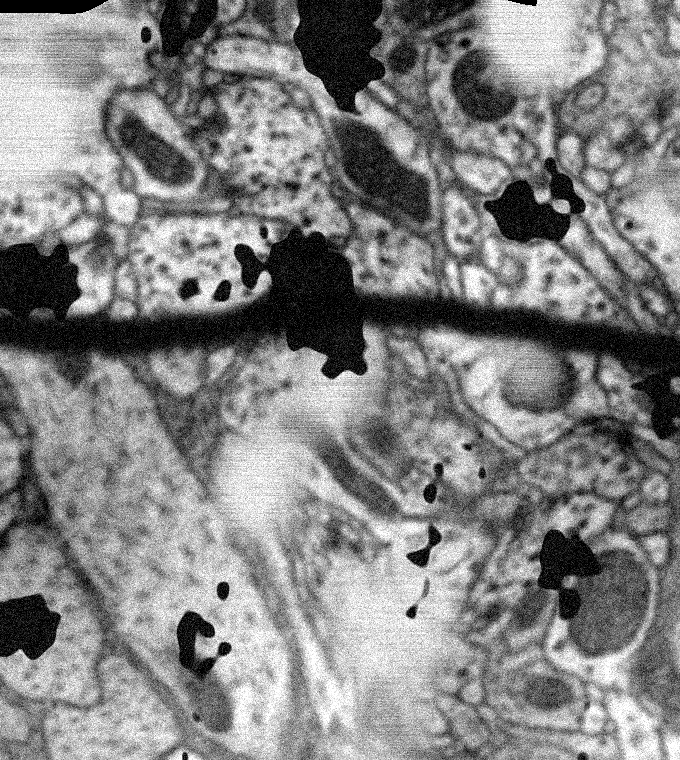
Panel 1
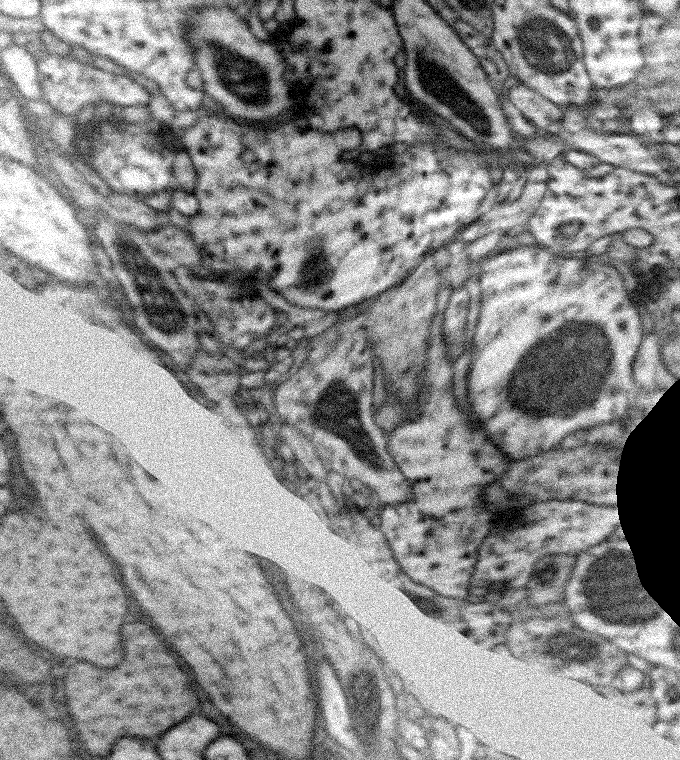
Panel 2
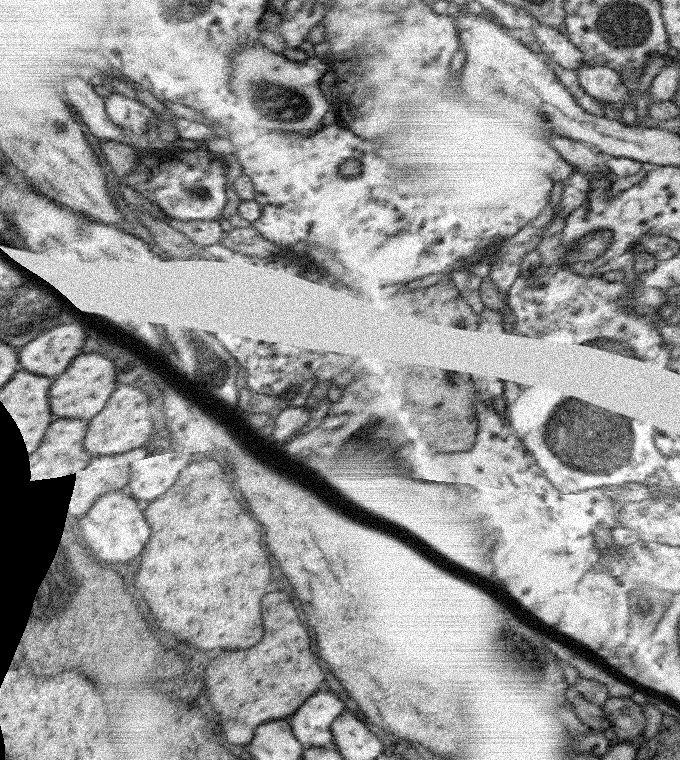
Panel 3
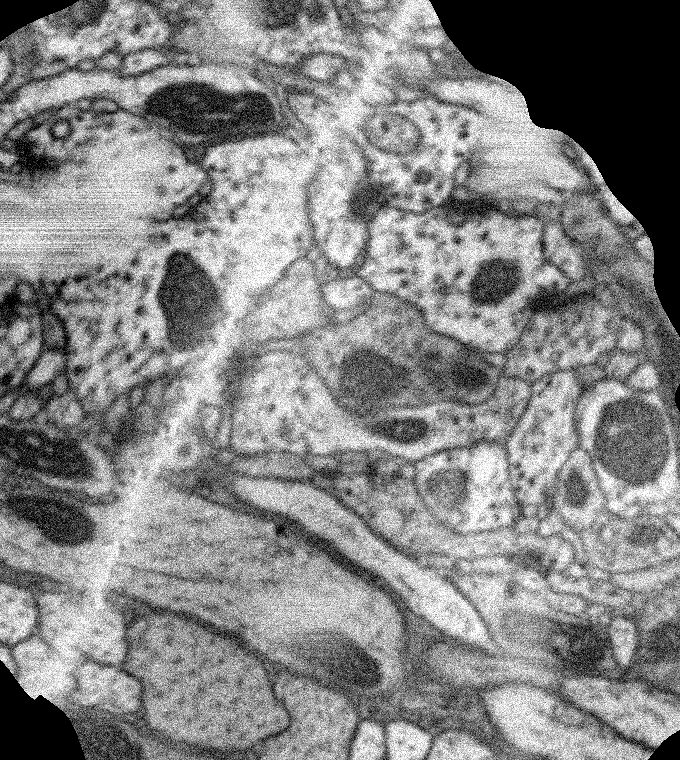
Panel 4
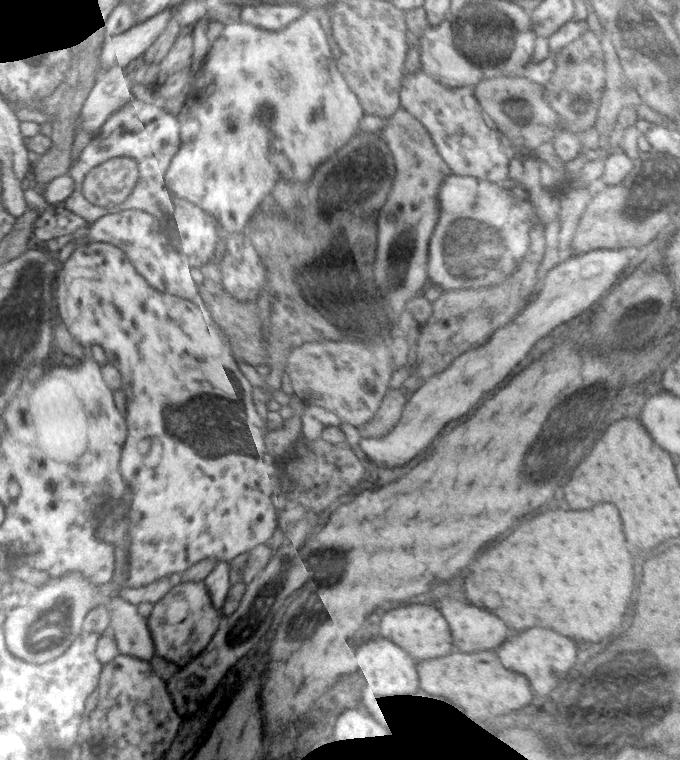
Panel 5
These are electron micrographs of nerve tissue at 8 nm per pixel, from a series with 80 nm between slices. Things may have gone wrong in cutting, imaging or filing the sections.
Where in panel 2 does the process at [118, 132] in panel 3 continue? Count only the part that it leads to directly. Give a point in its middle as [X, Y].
[18, 62]

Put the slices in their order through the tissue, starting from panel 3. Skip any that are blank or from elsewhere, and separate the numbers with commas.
3, 2, 1, 4, 5

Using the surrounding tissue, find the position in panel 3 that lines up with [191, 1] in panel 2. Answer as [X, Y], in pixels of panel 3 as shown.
[218, 20]

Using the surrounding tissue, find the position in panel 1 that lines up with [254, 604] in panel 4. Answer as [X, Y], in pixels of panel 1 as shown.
[132, 575]

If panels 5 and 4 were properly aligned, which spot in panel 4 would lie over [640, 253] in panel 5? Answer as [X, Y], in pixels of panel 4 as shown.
[482, 647]

